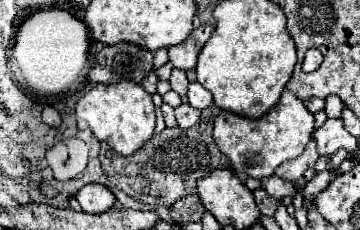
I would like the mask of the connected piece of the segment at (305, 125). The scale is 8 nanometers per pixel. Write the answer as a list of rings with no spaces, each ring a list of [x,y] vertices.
[[[285,88],[277,106],[263,114],[263,118],[243,118],[221,110],[221,114],[215,118],[213,140],[217,142],[221,152],[231,160],[233,170],[237,174],[247,174],[257,180],[263,180],[267,176],[273,176],[275,168],[281,162],[297,158],[303,152],[305,144],[311,140],[313,130],[313,114],[305,108],[303,100],[299,100],[291,90]]]

